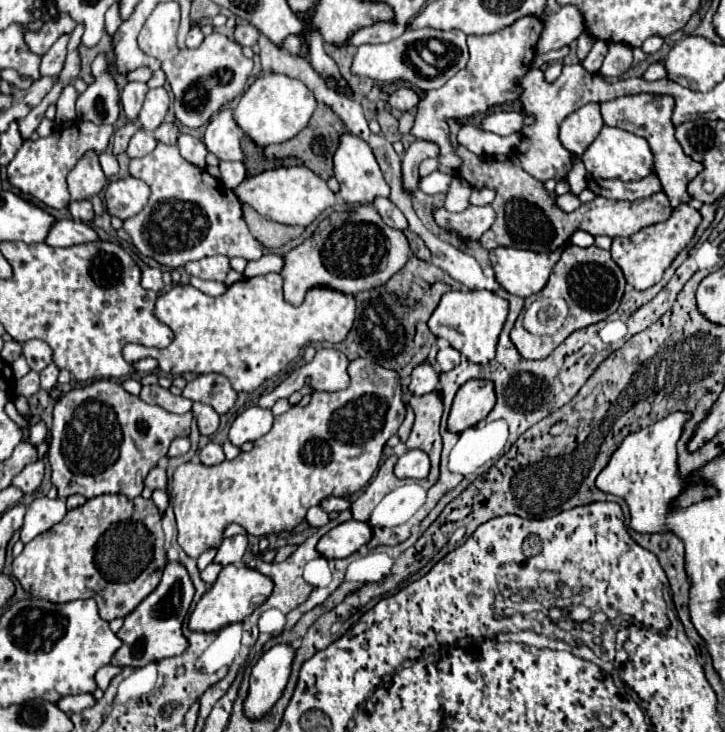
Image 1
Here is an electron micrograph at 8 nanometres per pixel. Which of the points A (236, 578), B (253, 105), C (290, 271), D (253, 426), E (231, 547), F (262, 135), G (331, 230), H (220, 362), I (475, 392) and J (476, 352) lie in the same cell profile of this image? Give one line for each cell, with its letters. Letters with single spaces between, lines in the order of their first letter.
A
B F
C G
D
E
H
I
J

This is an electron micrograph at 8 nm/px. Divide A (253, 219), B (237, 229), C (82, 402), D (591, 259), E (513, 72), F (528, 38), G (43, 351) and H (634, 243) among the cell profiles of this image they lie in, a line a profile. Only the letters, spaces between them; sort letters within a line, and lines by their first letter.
A
B
C
D
E F
G
H

